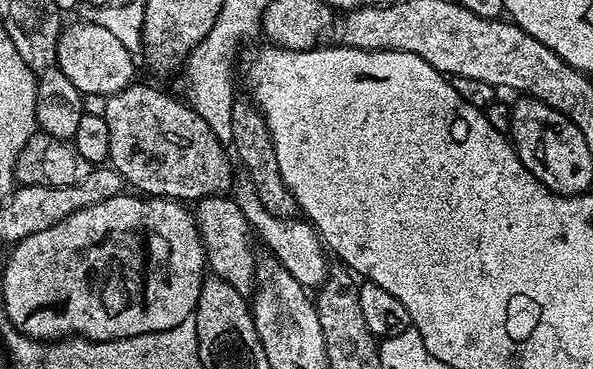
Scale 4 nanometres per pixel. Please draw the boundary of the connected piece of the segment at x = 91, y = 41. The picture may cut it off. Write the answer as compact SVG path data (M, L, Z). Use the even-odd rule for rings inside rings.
M89 21L82 23L67 22L58 36L58 61L62 72L76 85L83 95L98 93L112 96L123 91L135 82L135 56L104 25L96 25Z

